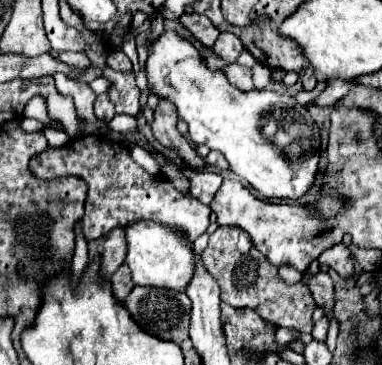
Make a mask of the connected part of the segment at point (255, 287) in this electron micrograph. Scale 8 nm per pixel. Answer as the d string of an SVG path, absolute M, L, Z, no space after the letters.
M219 226L211 238L209 238L209 246L205 248L205 252L201 254L207 270L211 272L211 276L217 280L219 288L221 288L221 300L235 306L235 308L253 308L265 322L271 322L277 328L295 328L301 332L311 332L313 330L313 310L317 308L313 296L309 294L309 288L303 282L297 284L287 284L279 278L277 274L277 266L273 266L251 242L249 236L245 234L245 230L237 230L235 226Z

